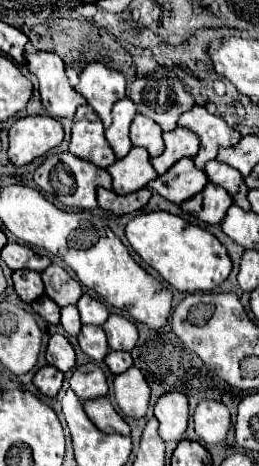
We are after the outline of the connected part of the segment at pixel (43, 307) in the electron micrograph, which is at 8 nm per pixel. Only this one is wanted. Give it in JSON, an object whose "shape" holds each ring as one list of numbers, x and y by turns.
{"shape":[[40,296,32,302,32,308,36,314,40,314,46,322,50,324,58,324,60,322,60,308,46,296]]}

